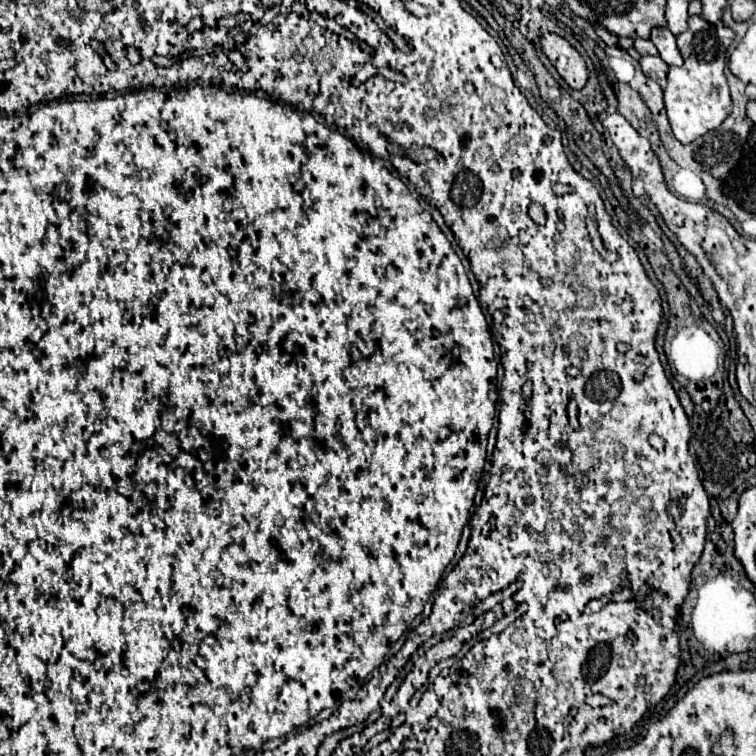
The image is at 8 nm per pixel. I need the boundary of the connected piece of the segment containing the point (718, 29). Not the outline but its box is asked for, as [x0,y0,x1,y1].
[665,16,735,144]

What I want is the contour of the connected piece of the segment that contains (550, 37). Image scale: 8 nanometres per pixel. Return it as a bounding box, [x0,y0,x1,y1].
[541,34,589,90]

